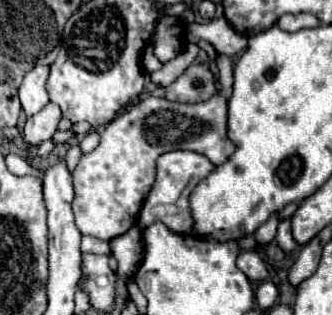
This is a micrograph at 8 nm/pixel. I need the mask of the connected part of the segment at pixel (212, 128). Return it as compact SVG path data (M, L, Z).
M221 90L207 102L195 104L147 96L111 120L101 130L99 146L83 154L73 172L73 214L77 230L99 240L113 240L135 226L143 200L155 182L155 160L171 150L199 152L215 166L227 162L235 152L235 144L227 138L227 98Z

